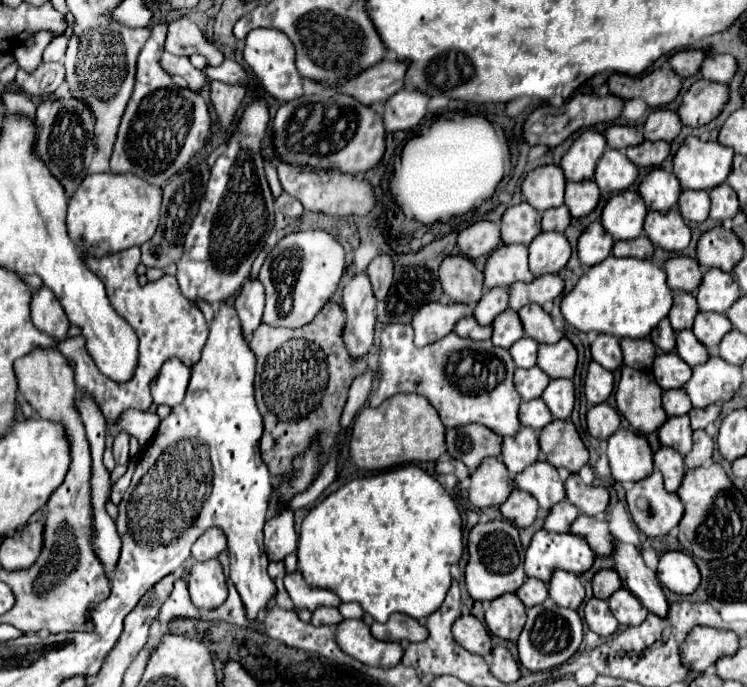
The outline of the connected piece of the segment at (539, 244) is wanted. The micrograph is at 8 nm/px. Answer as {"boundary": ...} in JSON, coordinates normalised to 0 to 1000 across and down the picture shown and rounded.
{"boundary":[[[724,338],[708,355],[708,393],[716,405],[746,399],[762,378],[764,358],[748,338]]]}

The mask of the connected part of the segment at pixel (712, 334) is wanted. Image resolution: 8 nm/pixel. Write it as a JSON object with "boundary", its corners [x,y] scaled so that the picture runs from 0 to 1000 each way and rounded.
{"boundary":[[[933,454],[925,480],[952,515],[960,515],[960,501],[979,480],[979,469],[963,454]]]}

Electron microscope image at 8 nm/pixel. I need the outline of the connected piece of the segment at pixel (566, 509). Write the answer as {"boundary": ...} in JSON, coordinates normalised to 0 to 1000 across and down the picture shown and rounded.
{"boundary":[[[751,728],[748,734],[743,734],[743,739],[732,742],[727,771],[732,771],[732,774],[762,774],[762,763],[764,763],[764,757],[772,754],[772,748],[775,748],[775,742],[762,728]]]}

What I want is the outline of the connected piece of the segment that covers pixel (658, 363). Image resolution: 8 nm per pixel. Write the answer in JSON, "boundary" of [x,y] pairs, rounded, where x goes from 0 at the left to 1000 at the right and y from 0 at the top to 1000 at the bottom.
{"boundary":[[[882,512],[874,524],[871,541],[888,568],[912,565],[925,550],[925,536],[904,512]]]}

